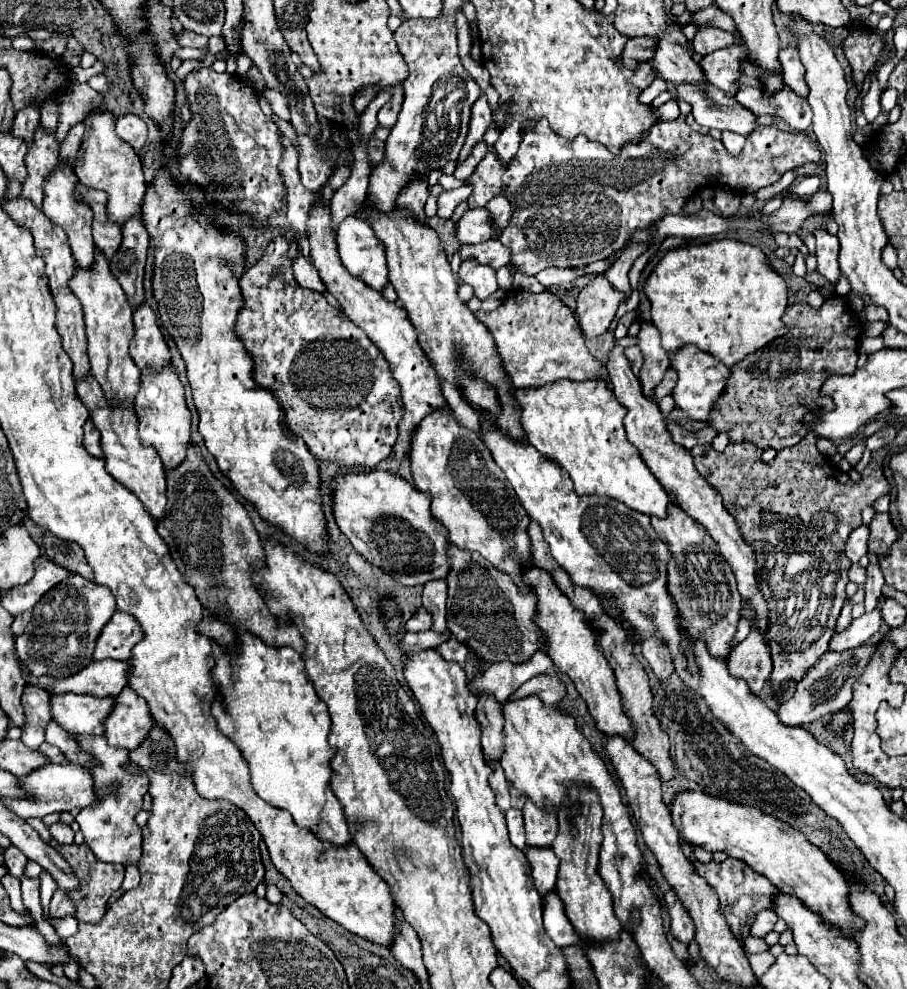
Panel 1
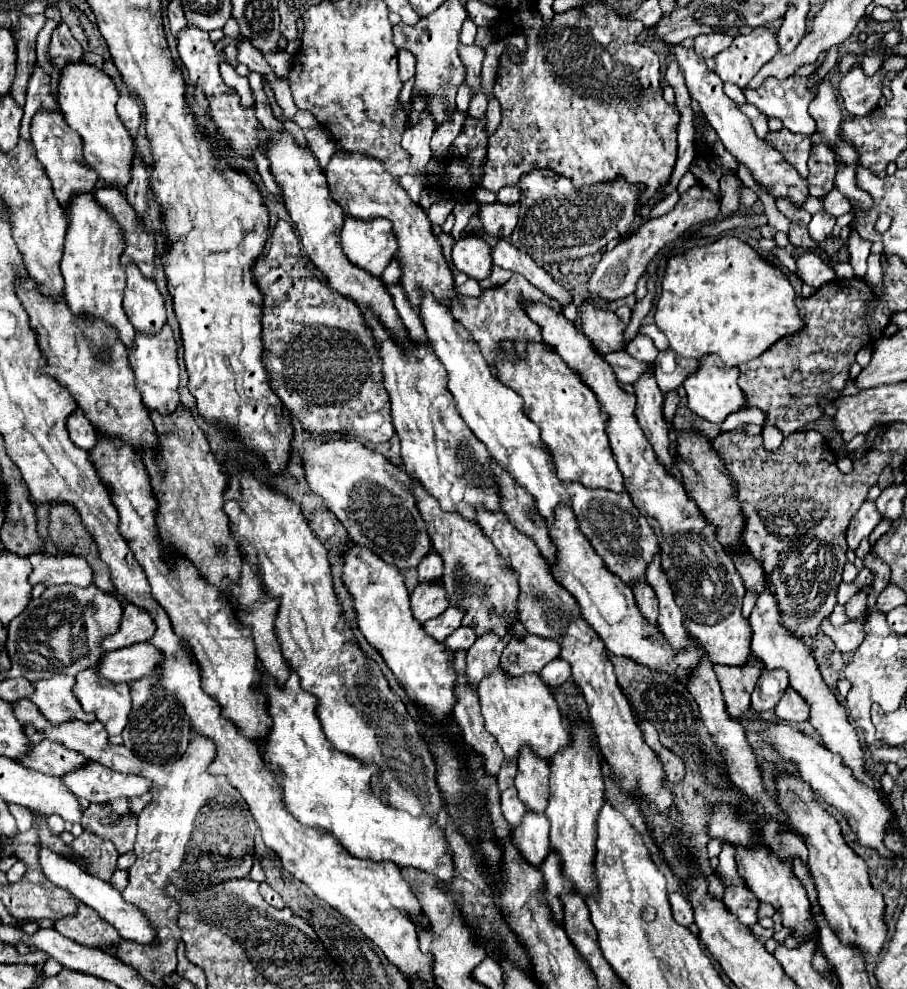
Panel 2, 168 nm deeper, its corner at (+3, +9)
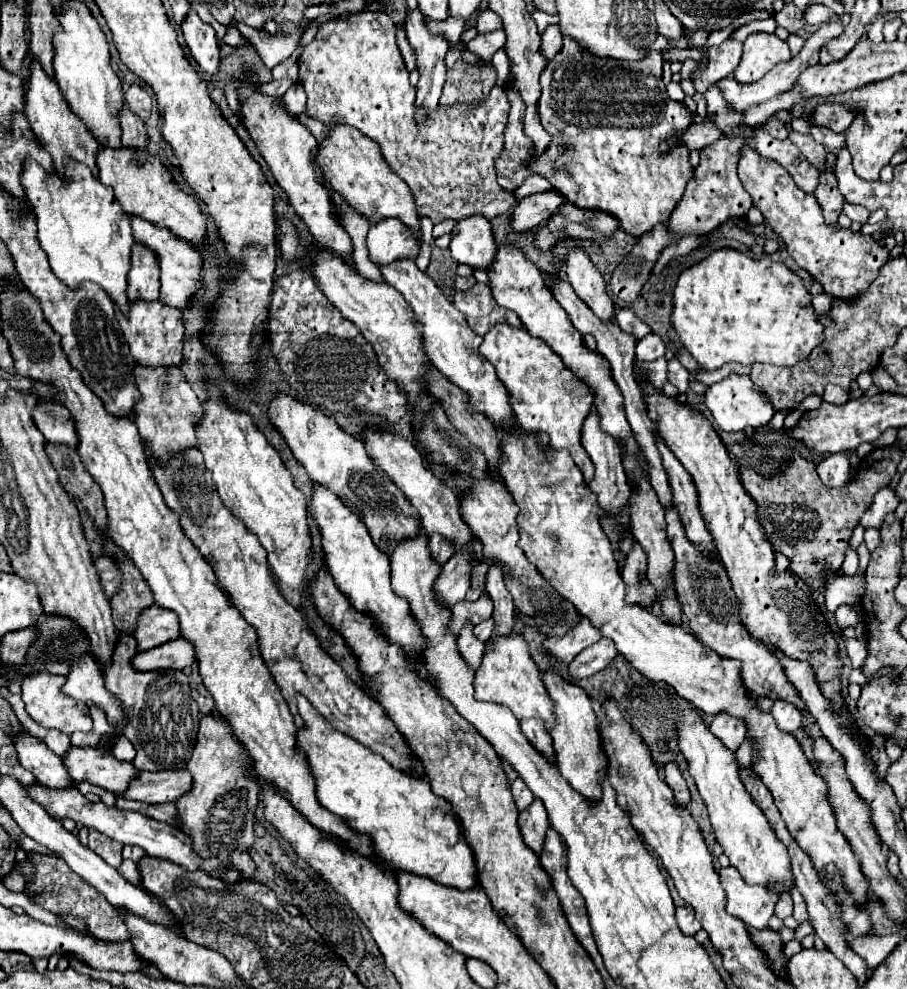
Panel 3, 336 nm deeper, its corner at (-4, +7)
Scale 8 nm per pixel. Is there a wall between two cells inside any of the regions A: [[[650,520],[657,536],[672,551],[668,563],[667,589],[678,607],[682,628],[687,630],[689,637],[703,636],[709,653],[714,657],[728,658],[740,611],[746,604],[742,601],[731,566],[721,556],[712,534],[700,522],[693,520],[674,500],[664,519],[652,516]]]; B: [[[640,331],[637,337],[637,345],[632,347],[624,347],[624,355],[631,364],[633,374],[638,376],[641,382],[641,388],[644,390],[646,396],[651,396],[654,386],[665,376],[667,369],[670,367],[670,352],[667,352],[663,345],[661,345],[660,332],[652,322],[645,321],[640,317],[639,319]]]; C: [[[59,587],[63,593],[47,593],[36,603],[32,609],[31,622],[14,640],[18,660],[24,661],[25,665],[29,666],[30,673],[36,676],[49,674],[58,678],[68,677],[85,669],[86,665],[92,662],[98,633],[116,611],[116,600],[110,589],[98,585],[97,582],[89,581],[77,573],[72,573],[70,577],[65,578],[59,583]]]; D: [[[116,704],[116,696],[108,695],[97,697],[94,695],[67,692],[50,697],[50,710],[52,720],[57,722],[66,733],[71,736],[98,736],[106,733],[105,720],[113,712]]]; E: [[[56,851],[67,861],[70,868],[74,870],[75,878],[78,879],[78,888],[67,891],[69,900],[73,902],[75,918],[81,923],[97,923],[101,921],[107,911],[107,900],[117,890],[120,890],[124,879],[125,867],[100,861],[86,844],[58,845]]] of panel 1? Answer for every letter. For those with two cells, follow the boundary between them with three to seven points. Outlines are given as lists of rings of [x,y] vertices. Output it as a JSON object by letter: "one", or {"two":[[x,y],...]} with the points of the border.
{"A":"one","B":{"two":[[637,345],[643,358],[638,376]]},"C":"one","D":"one","E":"one"}

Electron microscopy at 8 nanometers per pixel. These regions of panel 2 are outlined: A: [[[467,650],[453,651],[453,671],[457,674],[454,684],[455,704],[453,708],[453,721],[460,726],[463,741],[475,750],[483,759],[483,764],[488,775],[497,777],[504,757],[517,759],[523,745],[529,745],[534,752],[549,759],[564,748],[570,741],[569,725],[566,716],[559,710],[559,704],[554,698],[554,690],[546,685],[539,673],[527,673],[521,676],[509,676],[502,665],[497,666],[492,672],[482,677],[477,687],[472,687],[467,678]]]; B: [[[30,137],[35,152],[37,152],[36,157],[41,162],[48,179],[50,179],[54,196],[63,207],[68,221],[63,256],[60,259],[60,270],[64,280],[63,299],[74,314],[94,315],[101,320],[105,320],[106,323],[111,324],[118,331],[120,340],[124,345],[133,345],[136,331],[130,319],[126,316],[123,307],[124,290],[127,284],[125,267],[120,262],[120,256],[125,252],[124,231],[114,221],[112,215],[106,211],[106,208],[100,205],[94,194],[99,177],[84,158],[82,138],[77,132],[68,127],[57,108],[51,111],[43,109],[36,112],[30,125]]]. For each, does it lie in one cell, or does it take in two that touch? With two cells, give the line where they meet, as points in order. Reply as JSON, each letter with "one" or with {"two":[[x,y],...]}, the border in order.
{"A":{"two":[[476,688],[485,729],[495,739],[505,756]]},"B":{"two":[[93,191],[78,191],[69,200],[68,204],[63,207]]}}

